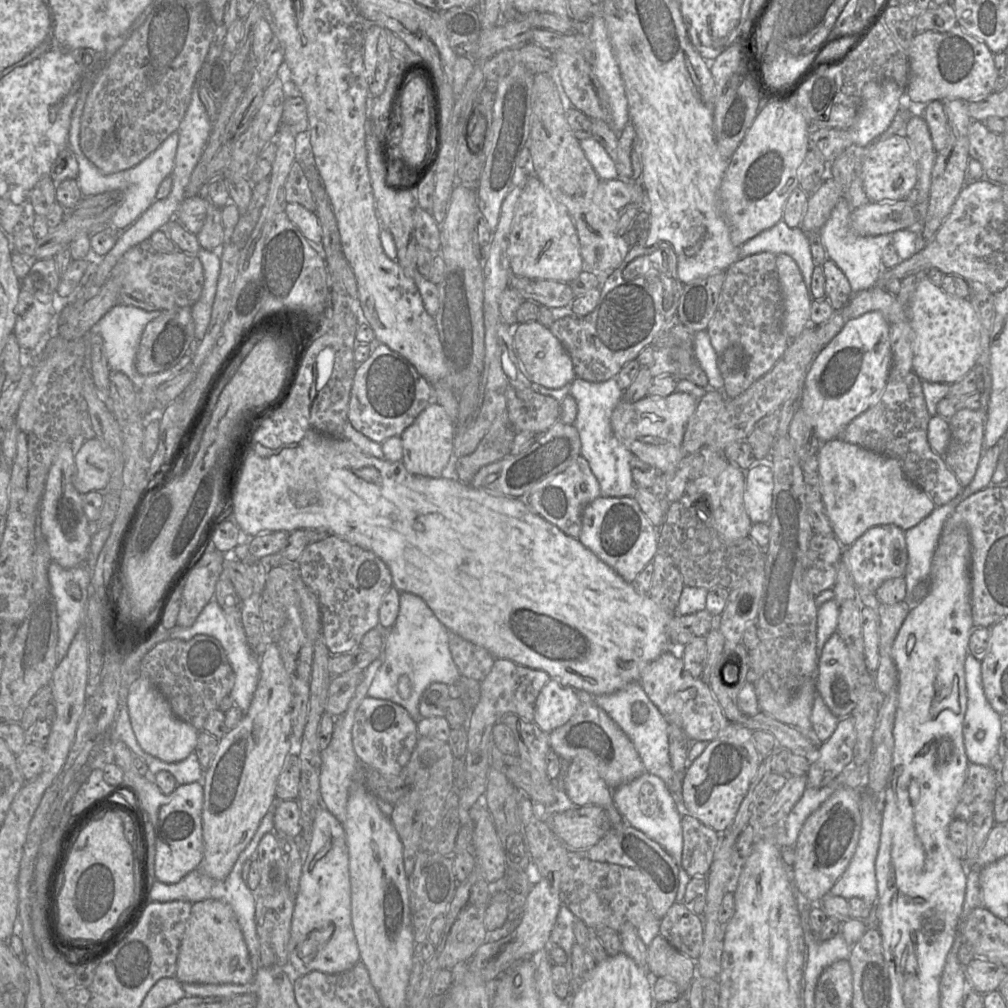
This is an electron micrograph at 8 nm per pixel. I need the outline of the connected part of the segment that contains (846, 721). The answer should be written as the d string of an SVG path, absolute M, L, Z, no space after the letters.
M849 715L841 718L831 737L818 745L818 758L810 763L807 773L807 787L826 786L853 762L855 742L856 731L853 717Z

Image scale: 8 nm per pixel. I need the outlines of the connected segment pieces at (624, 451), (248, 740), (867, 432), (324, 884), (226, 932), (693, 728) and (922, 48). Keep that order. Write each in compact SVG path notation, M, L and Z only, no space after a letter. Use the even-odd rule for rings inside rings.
M616 376L603 382L590 382L576 377L570 383L569 394L577 403L577 416L573 425L581 441L580 455L588 462L599 483L600 496L603 497L633 497L637 488L630 466L633 454L615 437L611 428L612 412L623 393Z
M270 644L259 658L260 675L248 710L241 721L219 740L217 753L204 772L204 800L202 807L203 860L197 869L209 877L222 880L231 872L239 855L255 835L261 820L275 806L276 783L286 757L294 752L297 742L292 732L292 684L286 672L279 649Z
M911 371L901 380L888 380L878 403L852 420L837 438L897 459L906 477L921 488L936 507L942 506L957 498L963 487L943 456L935 453L929 445L927 432L930 418L922 380Z
M319 806L316 813L312 840L302 865L287 949L289 969L295 976L303 976L312 971L339 974L348 971L360 961L351 922L351 885L346 834L342 823L323 806ZM311 937L316 940L316 953L313 957L301 958L300 949Z
M216 899L193 903L177 956L175 978L178 982L244 985L254 977L249 952L230 905Z
M669 650L644 667L639 681L668 724L681 727L691 741L710 742L730 724L708 683L701 677L694 678L685 669L683 659Z
M958 24L946 32L916 33L907 55L910 68L906 86L908 101L926 104L934 100L979 101L993 92L998 78L994 54L984 42L965 33Z

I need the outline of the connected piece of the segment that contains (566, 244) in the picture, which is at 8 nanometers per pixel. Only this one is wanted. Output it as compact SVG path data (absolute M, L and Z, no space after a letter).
M531 174L527 177L520 197L516 203L512 224L508 257L511 274L542 280L570 283L582 271L582 257L578 234L571 216L565 206L558 202L542 182Z

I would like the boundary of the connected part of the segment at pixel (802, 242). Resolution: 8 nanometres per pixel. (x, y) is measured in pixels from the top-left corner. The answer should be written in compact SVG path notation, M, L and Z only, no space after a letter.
M781 219L776 225L749 239L739 248L740 258L761 252L789 255L798 265L808 295L813 300L811 278L816 263L812 257L808 234L801 227L791 228Z

